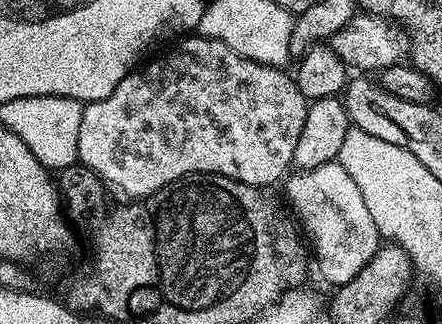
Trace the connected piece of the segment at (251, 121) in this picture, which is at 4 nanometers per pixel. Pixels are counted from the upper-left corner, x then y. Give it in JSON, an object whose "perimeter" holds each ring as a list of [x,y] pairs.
{"perimeter":[[[192,34],[181,40],[184,41],[177,48],[170,49],[165,56],[158,57],[153,64],[146,65],[144,69],[141,67],[139,70],[129,72],[128,76],[122,78],[122,82],[118,82],[116,89],[106,98],[84,104],[82,126],[78,126],[79,163],[83,164],[87,171],[100,177],[105,185],[111,186],[113,189],[115,189],[114,187],[121,188],[128,195],[125,197],[128,198],[148,198],[144,196],[154,195],[159,188],[167,189],[169,186],[183,181],[189,174],[225,176],[231,180],[237,180],[243,184],[253,184],[254,187],[262,189],[272,186],[268,184],[278,183],[280,172],[287,173],[293,167],[294,150],[298,146],[298,138],[302,138],[302,126],[308,120],[310,102],[302,94],[302,90],[298,90],[295,79],[289,73],[287,76],[284,68],[271,68],[268,64],[254,62],[250,58],[240,56],[234,50],[230,50],[230,46],[226,46],[226,42],[211,40],[209,36]]]}

